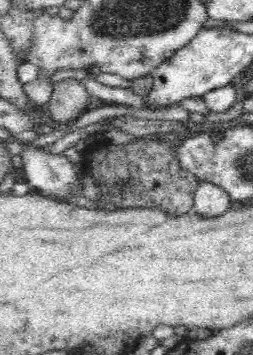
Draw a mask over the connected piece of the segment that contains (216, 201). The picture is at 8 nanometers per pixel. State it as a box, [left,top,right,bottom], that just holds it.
[193,180,231,218]

